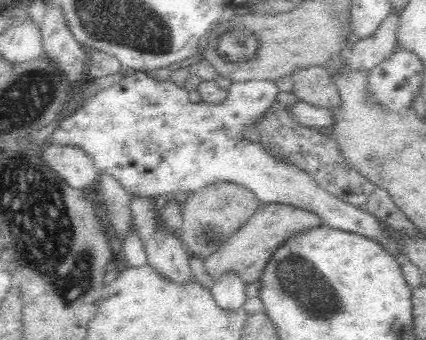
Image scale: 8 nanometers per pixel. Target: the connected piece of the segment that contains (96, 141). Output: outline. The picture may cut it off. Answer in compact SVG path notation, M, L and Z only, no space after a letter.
M134 71L123 78L97 91L83 104L70 114L66 114L58 127L47 139L51 143L73 143L83 147L87 155L91 155L93 163L101 174L112 176L122 185L126 192L132 195L135 191L143 195L158 197L166 195L169 198L184 199L183 196L192 193L207 183L227 179L235 183L243 183L249 187L260 202L290 204L305 210L315 211L323 219L323 224L339 230L359 234L379 243L389 254L406 261L401 247L401 239L393 235L392 228L381 219L365 212L348 202L333 196L323 190L311 175L299 168L277 159L269 154L262 143L253 143L241 135L243 126L261 116L276 100L280 90L275 80L253 79L250 81L232 81L229 96L223 104L207 102L193 103L189 100L189 92L173 80L157 80L149 73Z

